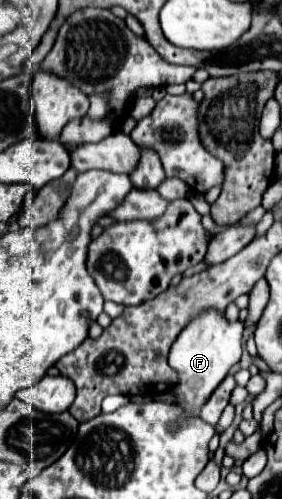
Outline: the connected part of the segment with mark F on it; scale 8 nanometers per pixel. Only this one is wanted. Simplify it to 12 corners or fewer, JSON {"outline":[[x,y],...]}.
{"outline":[[200,311],[168,363],[190,415],[242,357],[242,323]]}

